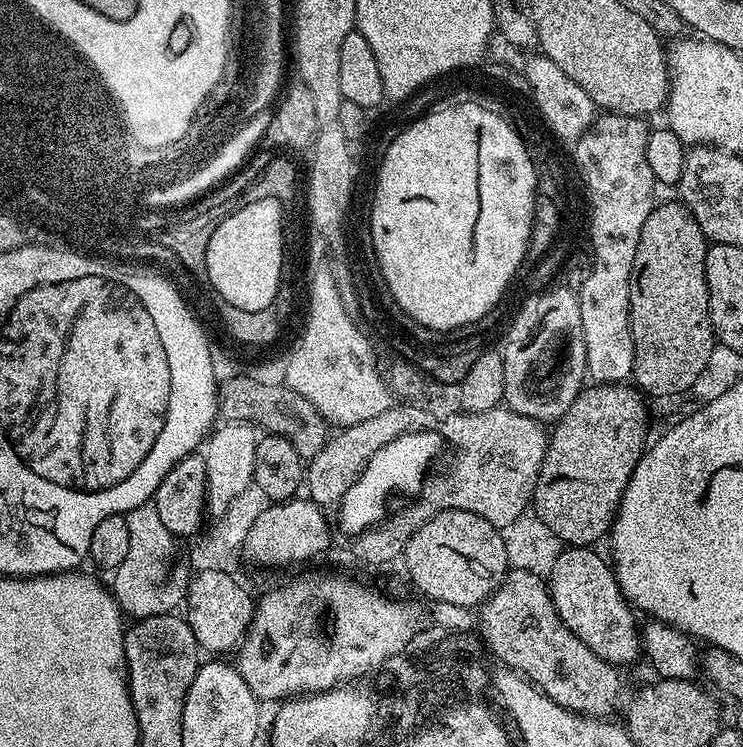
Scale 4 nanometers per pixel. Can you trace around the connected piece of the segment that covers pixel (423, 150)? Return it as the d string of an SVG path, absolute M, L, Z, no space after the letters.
M452 108L448 112L440 112L440 116L428 116L428 120L424 120L424 124L415 124L409 128L401 128L387 141L392 145L392 152L388 152L388 164L384 164L384 180L380 180L380 196L376 204L376 233L370 236L372 248L376 251L376 260L380 263L380 272L383 283L386 285L386 291L392 297L397 309L403 312L405 316L414 318L422 326L432 328L436 332L452 332L453 330L464 330L468 324L468 320L480 320L484 316L484 312L488 312L492 308L492 304L496 304L500 300L500 288L504 288L516 276L516 271L520 268L520 263L524 260L524 255L530 249L528 235L528 214L530 214L531 205L534 204L532 199L532 170L529 168L528 156L525 156L524 149L520 146L520 140L516 140L516 136L508 132L508 128L504 128L500 124L500 120L496 115L489 115L489 112L483 112L480 108Z

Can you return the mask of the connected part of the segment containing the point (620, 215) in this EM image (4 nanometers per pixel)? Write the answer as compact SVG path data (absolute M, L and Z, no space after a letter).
M613 112L597 115L599 127L580 144L580 165L584 167L584 177L591 185L595 227L588 233L592 242L592 269L588 277L578 287L580 309L582 310L582 334L586 342L586 372L595 383L618 384L627 381L634 366L634 342L630 326L630 274L634 266L634 250L642 234L642 222L650 218L657 203L658 185L650 162L646 162L646 142L650 131L649 125L638 116L619 116Z

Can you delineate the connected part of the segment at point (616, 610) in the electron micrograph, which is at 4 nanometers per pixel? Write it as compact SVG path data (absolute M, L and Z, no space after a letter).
M568 546L563 550L557 556L555 553L546 576L558 618L608 664L625 666L641 659L642 632L638 624L636 628L637 613L622 594L611 563L588 546Z

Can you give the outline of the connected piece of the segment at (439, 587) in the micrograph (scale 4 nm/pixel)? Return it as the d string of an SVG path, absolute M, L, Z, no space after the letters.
M462 510L443 511L420 527L404 548L403 560L419 593L444 596L450 602L478 602L510 570L501 531L478 514Z

